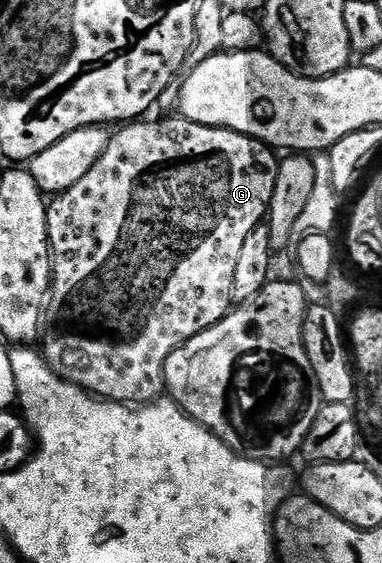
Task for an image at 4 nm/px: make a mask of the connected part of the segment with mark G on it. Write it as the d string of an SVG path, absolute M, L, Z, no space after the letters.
M170 115L167 121L139 119L123 124L119 133L111 136L108 147L100 159L78 183L68 191L57 194L47 204L46 222L50 240L52 280L48 290L48 304L44 309L44 328L40 333L40 352L46 366L58 377L71 381L87 393L108 401L133 403L135 406L157 401L166 389L164 367L168 355L200 331L220 323L232 308L232 279L236 279L236 262L244 243L256 227L267 220L272 191L276 191L279 154L271 146L231 129L192 123L187 117Z

